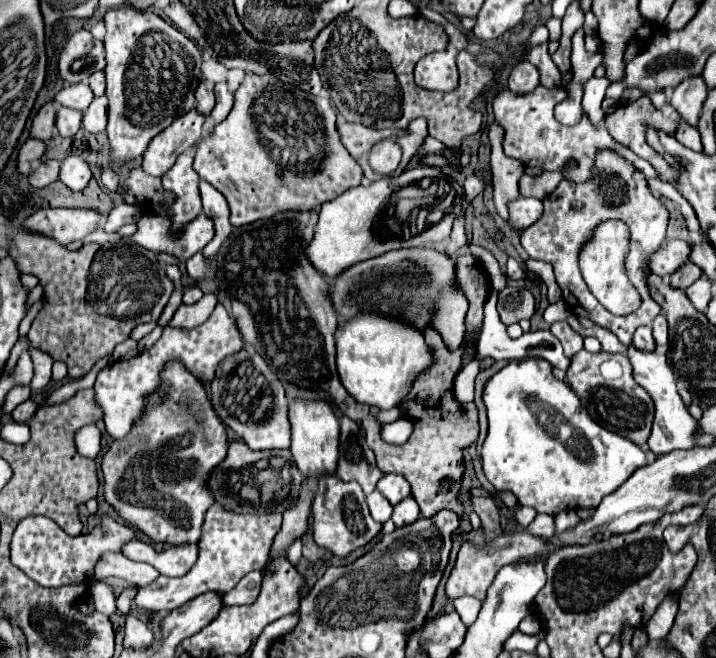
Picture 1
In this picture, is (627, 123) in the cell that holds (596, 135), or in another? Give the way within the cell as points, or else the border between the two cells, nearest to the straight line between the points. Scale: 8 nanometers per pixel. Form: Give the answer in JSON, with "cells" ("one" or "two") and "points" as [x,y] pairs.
{"cells":"two","points":[[605,119],[608,132],[614,137],[614,140],[628,145],[628,148],[631,148],[638,156],[649,160],[656,170]]}

